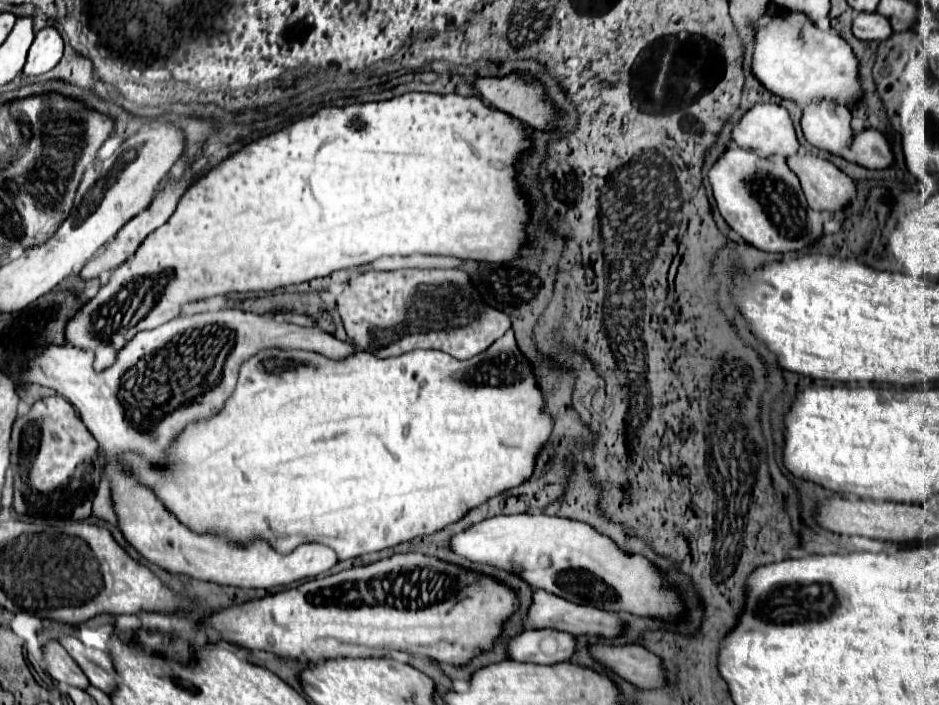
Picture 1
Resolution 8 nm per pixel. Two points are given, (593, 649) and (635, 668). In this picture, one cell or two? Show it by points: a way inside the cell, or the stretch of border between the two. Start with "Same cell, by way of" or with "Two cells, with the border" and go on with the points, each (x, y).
Same cell, by way of (616, 658)

